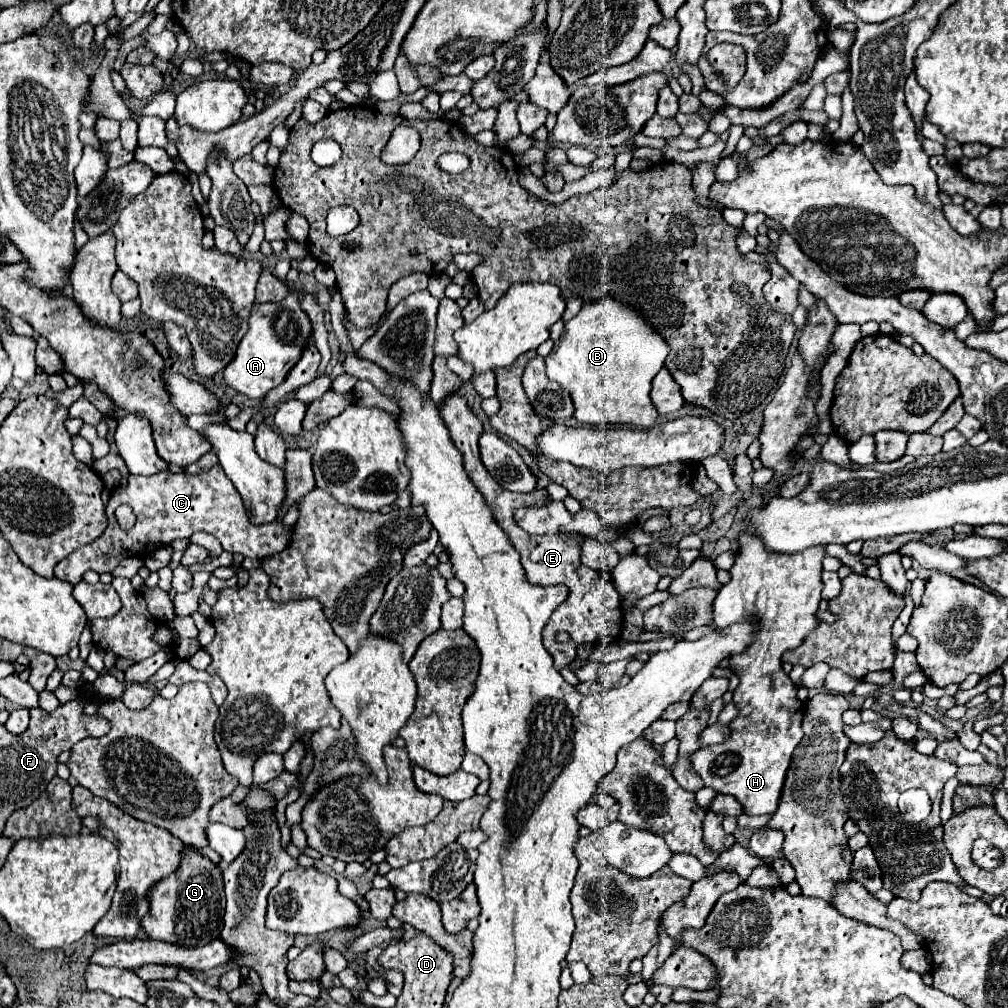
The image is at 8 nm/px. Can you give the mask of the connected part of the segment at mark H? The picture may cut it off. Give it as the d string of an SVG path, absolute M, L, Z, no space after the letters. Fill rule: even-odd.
M742 532L738 542L738 556L730 568L732 582L722 586L714 600L712 626L724 630L746 618L754 618L758 628L754 630L748 650L728 658L732 674L740 678L738 688L732 692L738 716L728 724L730 736L722 744L696 750L694 756L690 756L690 764L704 780L704 786L734 796L742 804L744 814L770 816L778 808L792 752L804 736L800 730L804 704L796 698L798 686L782 670L780 658L786 650L798 648L806 634L818 628L820 618L816 612L822 600L820 572L824 548L816 546L800 554L768 552L760 538L748 532Z

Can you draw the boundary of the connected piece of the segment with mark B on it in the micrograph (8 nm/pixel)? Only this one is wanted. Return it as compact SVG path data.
M602 298L588 302L578 316L566 322L566 330L546 356L546 374L570 392L574 402L574 418L580 424L650 428L658 422L658 410L650 400L652 378L664 366L670 348L660 334L632 308Z

